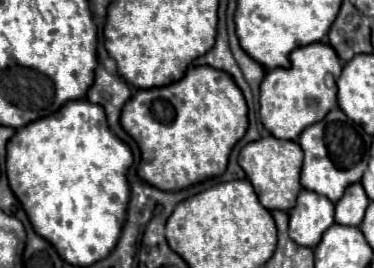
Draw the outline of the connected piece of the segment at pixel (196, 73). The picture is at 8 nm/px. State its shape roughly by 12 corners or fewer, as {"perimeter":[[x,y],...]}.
{"perimeter":[[191,67],[137,91],[121,127],[139,177],[181,191],[225,173],[247,103]]}

